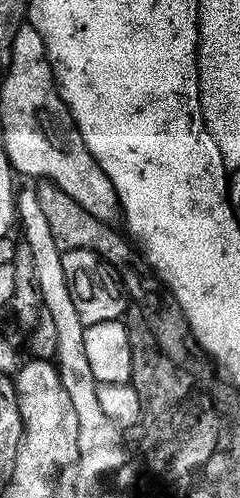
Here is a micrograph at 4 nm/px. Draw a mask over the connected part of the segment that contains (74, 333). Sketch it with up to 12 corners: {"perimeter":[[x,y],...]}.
{"perimeter":[[29,186],[17,196],[22,243],[33,250],[54,363],[82,418],[98,416],[84,324],[48,219]]}

